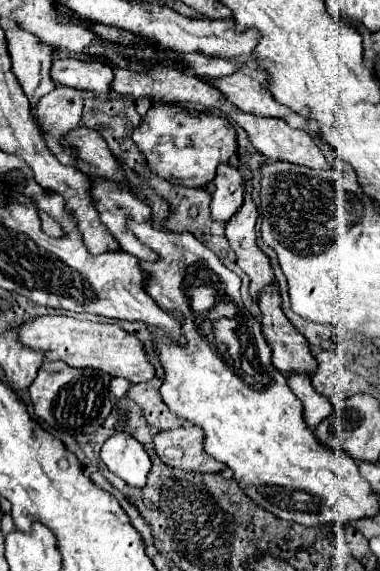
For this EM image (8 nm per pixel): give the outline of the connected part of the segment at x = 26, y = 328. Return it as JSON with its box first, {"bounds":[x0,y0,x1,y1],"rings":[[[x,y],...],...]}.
{"bounds":[20,315,154,383],"rings":[[[44,315],[36,317],[34,323],[20,325],[20,341],[36,351],[50,353],[50,359],[64,361],[72,367],[92,367],[110,373],[112,377],[124,377],[130,383],[142,383],[154,377],[154,367],[146,357],[144,343],[126,333],[122,327],[112,323],[94,323],[94,321],[80,321],[74,317],[58,317],[58,315]]]}

